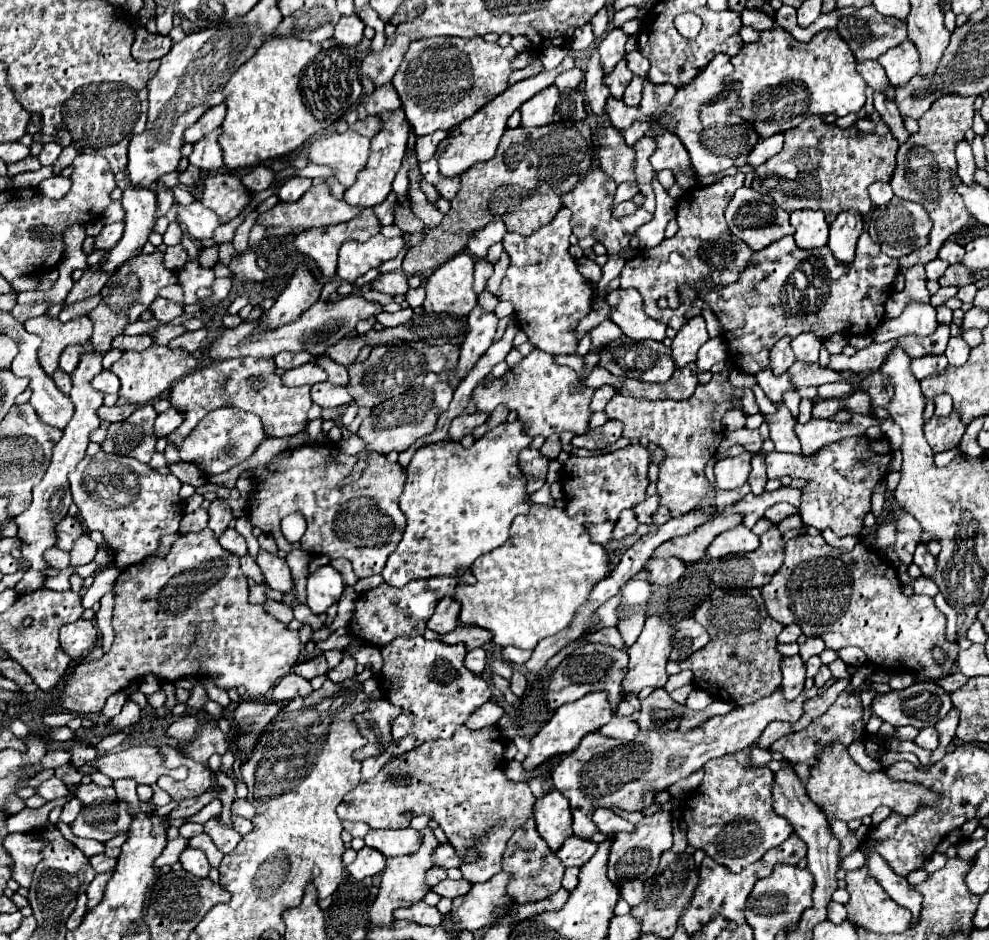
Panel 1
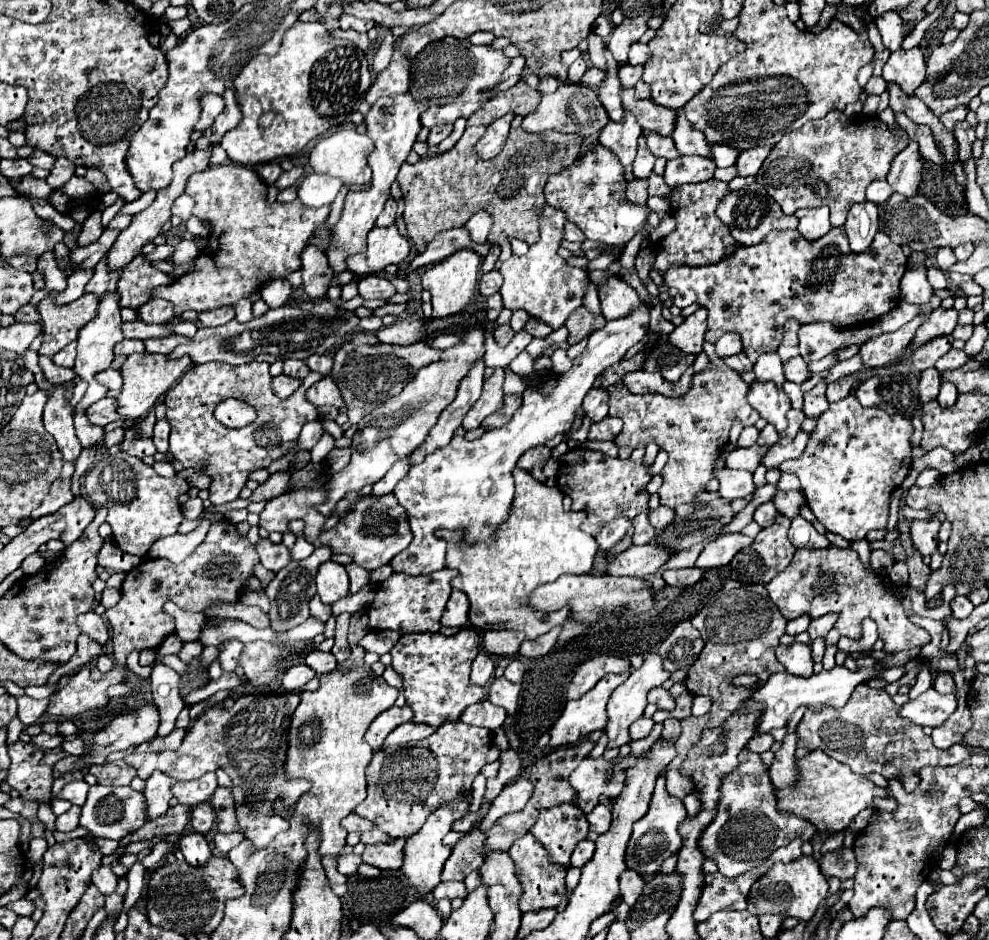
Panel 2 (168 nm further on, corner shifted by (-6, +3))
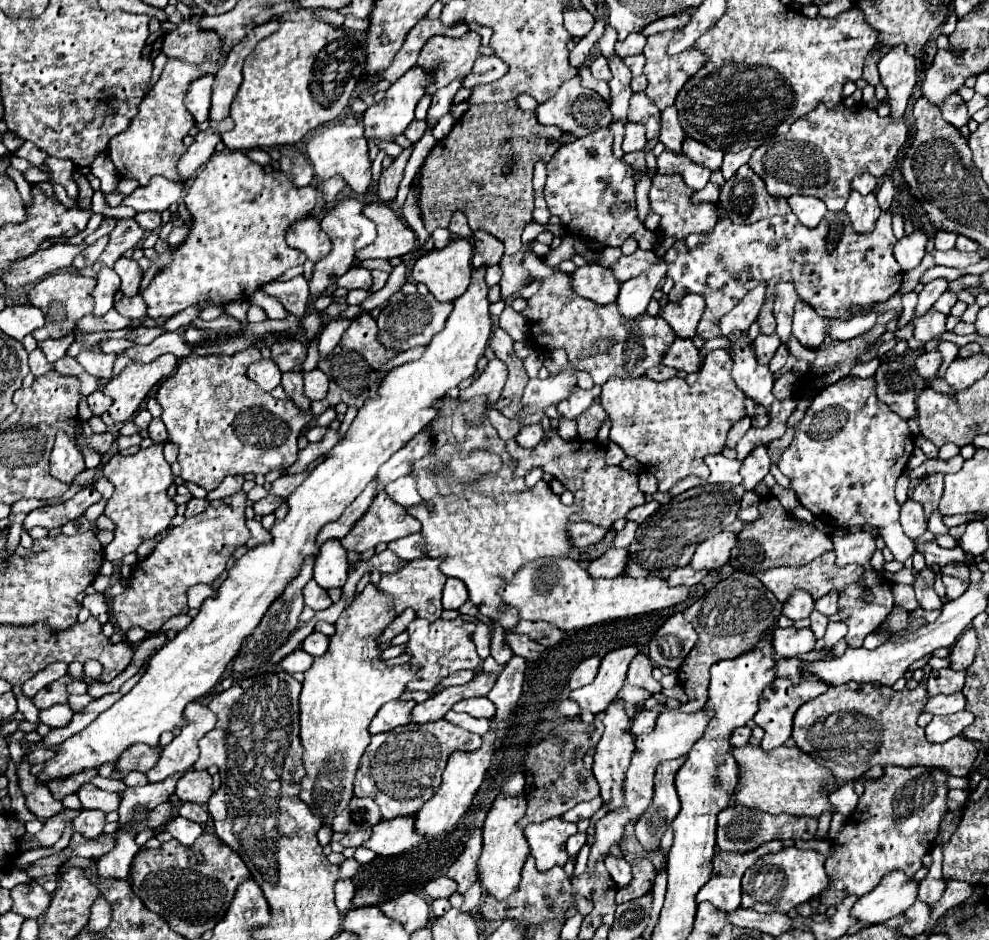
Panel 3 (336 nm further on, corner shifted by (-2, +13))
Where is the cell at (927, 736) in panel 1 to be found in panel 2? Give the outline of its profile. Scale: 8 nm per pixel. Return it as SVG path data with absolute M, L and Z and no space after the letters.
M959 701L957 711L941 727L933 729L933 733L931 733L933 745L937 749L949 749L949 745L963 741L963 735L965 735L965 731L969 731L969 727L971 727L969 707L965 701Z

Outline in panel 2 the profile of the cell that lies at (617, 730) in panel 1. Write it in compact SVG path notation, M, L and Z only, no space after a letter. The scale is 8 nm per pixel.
M639 717L631 727L629 727L629 735L631 739L643 739L649 735L653 727L653 719L647 719L647 717Z

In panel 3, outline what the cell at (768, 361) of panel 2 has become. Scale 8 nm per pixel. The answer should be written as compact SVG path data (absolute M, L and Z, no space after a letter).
M759 333L759 337L755 339L755 353L757 353L759 361L761 361L763 365L767 365L767 363L771 361L771 357L775 355L775 351L777 351L779 345L781 345L781 341L779 341L777 333L773 333L773 335L763 335L763 333Z

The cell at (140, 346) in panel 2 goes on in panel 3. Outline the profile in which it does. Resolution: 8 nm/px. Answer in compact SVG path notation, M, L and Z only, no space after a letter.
M103 339L103 341L99 341L101 351L111 351L111 353L121 353L129 345L133 345L133 343L127 339Z

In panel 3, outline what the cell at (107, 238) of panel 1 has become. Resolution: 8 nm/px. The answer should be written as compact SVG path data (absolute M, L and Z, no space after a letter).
M55 243L49 249L41 249L21 261L13 261L9 273L1 275L1 281L5 283L7 289L21 289L23 285L35 283L53 271L71 267L75 255L79 255L83 249L87 249L85 243L81 245Z

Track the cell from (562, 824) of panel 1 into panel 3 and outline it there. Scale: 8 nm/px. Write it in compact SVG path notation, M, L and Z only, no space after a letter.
M553 817L539 825L527 825L525 837L529 841L531 855L535 857L537 869L549 871L555 865L565 867L569 859L565 844L577 832L576 823L561 821L561 817Z

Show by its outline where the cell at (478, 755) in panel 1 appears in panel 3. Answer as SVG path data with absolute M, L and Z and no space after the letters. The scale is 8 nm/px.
M445 719L423 723L423 725L403 725L387 733L377 733L371 737L367 751L361 757L359 771L355 777L355 795L373 797L381 807L383 819L393 819L399 815L417 813L423 803L409 801L429 801L441 785L441 775L445 771L447 759L457 749L477 749L481 737L469 733Z

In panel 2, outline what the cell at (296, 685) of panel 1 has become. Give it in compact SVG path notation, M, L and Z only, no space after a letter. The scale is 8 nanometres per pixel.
M297 663L289 671L285 671L285 675L283 675L283 687L289 693L297 693L313 677L315 677L315 671L313 669L309 669L305 663Z

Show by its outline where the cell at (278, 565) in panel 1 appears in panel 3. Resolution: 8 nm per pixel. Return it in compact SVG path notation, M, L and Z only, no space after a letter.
M249 519L249 521L247 521L247 529L251 531L251 537L249 537L249 541L247 541L247 547L249 547L249 549L255 547L255 545L261 545L261 543L267 543L267 541L271 539L271 533L265 531L263 525L261 525L259 521L255 521L255 519Z

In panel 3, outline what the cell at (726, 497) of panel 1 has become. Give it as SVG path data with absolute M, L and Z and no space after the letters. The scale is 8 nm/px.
M717 453L717 455L707 455L705 463L711 469L711 475L709 475L707 483L713 483L713 481L729 481L729 483L741 481L741 475L739 475L741 461L727 459L721 453Z

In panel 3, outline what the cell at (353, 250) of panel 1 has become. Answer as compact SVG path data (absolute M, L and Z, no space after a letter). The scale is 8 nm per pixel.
M369 203L363 207L363 215L377 225L377 239L357 253L359 259L393 259L413 251L415 233L389 205Z

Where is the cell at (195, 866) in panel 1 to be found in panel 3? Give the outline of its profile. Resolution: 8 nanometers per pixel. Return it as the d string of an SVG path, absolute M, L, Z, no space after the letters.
M175 817L175 819L169 819L165 829L183 845L193 845L193 841L203 833L201 825L189 821L189 819L183 819L183 817Z

